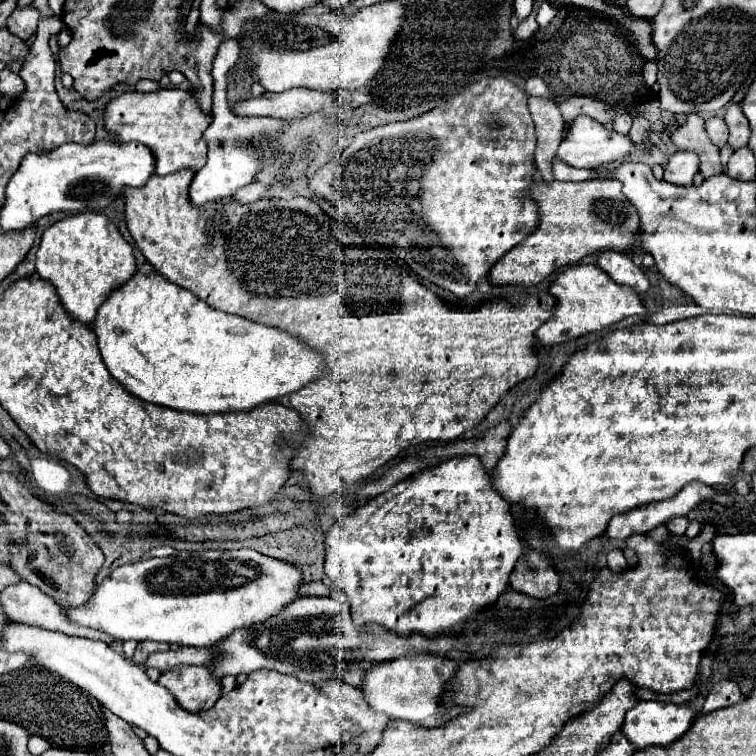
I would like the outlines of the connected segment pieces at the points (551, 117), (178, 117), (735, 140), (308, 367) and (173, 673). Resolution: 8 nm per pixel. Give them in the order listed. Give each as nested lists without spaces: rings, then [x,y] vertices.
[[[530,98],[528,110],[536,126],[538,148],[536,148],[536,164],[542,180],[554,180],[552,174],[552,158],[560,146],[564,120],[558,106],[548,98]]]
[[[164,88],[150,94],[126,92],[118,98],[110,100],[104,112],[106,130],[116,136],[120,142],[142,142],[156,154],[156,174],[166,176],[184,168],[200,170],[206,162],[208,144],[204,140],[204,130],[212,122],[212,114],[204,112],[196,100],[192,90],[188,88]]]
[[[740,104],[728,106],[724,120],[726,120],[728,128],[730,128],[730,140],[728,140],[728,144],[734,146],[734,148],[746,146],[748,138],[750,138],[750,124],[748,124],[748,118],[744,116],[744,112],[740,110]]]
[[[136,270],[134,276],[116,288],[100,306],[92,330],[98,336],[98,348],[106,368],[126,390],[146,402],[194,414],[252,410],[300,390],[316,380],[326,366],[322,354],[308,344],[272,326],[214,310],[158,272],[142,274]]]
[[[176,666],[164,672],[158,680],[160,686],[170,690],[184,710],[208,710],[220,696],[220,678],[206,666]]]

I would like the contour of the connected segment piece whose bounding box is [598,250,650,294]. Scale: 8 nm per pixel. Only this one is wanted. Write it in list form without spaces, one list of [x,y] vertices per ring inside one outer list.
[[[606,250],[606,252],[600,252],[600,258],[598,258],[598,266],[614,278],[614,282],[618,284],[624,284],[624,286],[630,286],[634,288],[638,294],[644,294],[650,286],[646,274],[632,262],[630,256],[622,254],[622,252],[616,252],[616,250]]]

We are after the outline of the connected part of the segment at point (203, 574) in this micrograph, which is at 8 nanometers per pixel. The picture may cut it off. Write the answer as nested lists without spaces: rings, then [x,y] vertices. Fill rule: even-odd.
[[[202,550],[184,556],[150,558],[136,564],[124,564],[112,572],[94,592],[88,604],[68,608],[66,614],[80,626],[102,630],[118,640],[156,640],[180,646],[208,648],[228,638],[238,628],[250,628],[276,616],[284,606],[300,596],[302,568],[264,556],[256,550]]]

